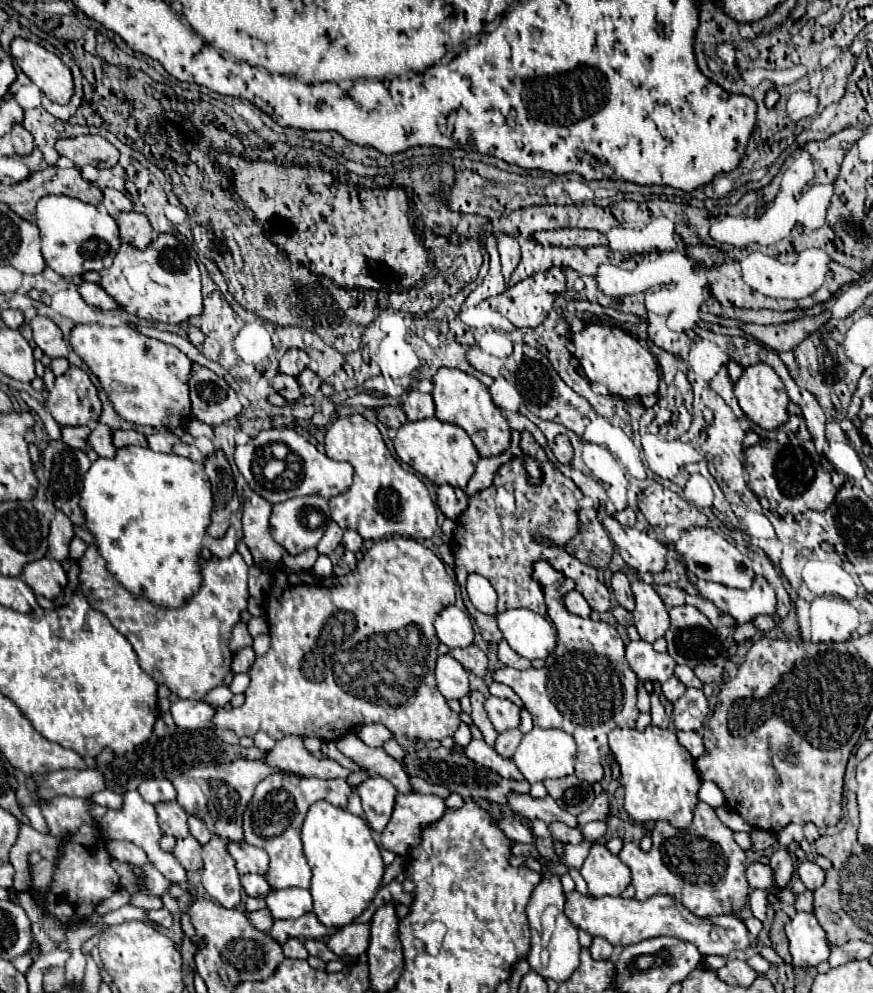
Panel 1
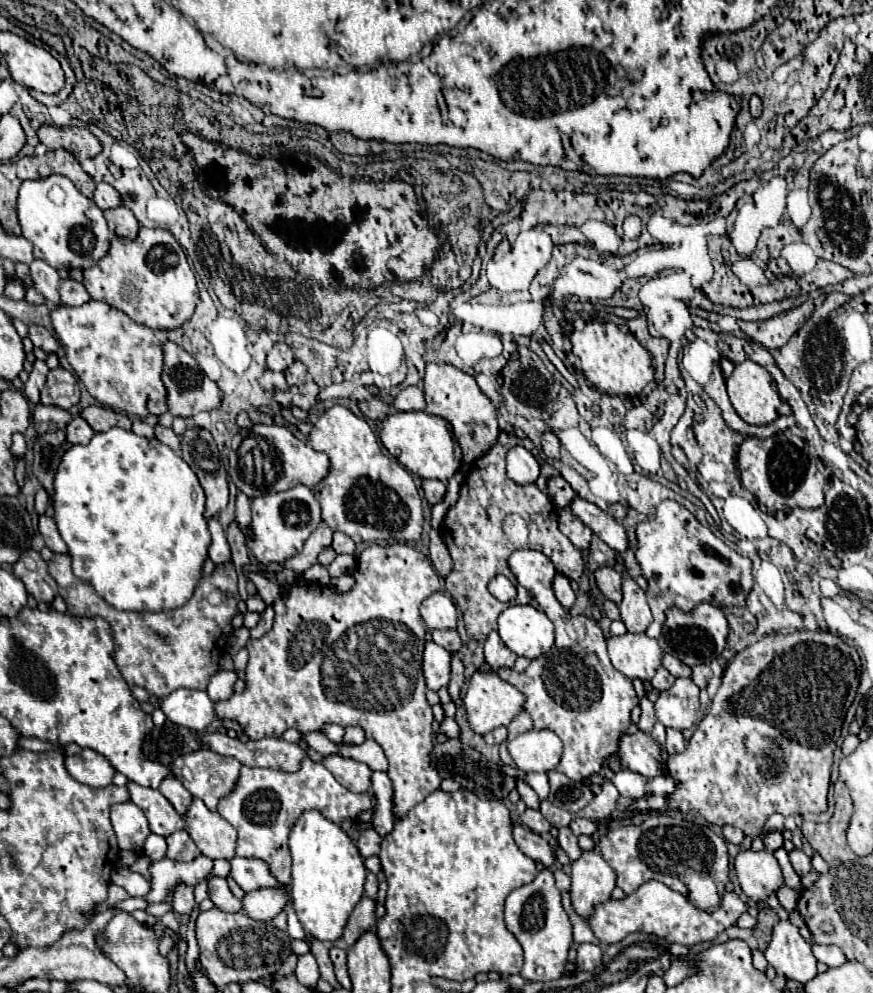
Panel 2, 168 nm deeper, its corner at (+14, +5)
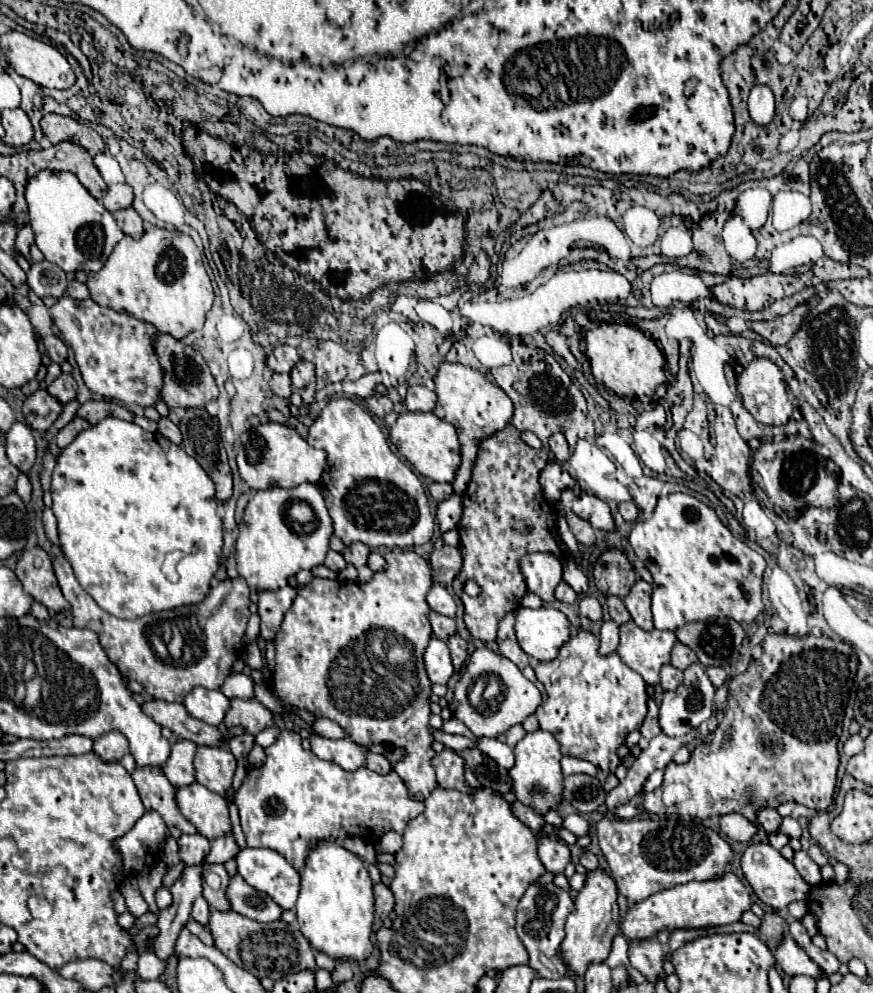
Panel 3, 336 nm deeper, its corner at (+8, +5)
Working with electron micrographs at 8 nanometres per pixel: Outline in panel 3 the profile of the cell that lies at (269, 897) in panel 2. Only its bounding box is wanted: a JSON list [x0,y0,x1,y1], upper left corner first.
[226,874,282,922]

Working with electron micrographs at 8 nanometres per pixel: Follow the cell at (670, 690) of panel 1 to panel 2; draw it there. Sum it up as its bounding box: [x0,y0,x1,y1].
[650,666,676,692]

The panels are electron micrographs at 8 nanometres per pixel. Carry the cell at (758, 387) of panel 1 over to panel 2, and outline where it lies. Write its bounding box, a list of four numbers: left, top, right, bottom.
[726,360,780,426]

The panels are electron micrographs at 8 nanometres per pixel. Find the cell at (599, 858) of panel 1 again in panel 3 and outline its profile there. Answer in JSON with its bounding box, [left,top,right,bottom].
[560,870,618,976]

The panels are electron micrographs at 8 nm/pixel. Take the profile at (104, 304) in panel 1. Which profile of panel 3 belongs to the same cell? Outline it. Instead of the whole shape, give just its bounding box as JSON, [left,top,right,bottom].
[68,280,90,300]

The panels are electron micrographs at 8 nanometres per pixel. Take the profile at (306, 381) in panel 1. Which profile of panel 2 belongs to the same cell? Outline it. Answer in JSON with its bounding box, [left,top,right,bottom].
[286,362,308,386]

